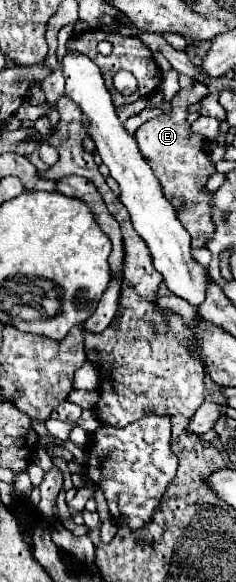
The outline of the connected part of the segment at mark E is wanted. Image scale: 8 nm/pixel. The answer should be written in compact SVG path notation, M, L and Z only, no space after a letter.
M194 80L192 88L184 88L172 98L172 114L170 116L164 116L164 114L156 116L156 118L144 122L136 132L136 142L138 142L142 156L154 170L156 178L160 180L164 194L172 202L182 226L192 236L192 248L206 246L206 242L210 240L210 234L214 232L214 224L210 220L212 194L206 194L202 190L202 186L206 184L206 178L210 174L214 174L216 170L214 170L214 164L208 160L208 154L202 148L204 138L192 136L188 132L190 124L186 122L186 116L188 116L186 108L194 102L200 102L206 94L208 94L208 88Z

